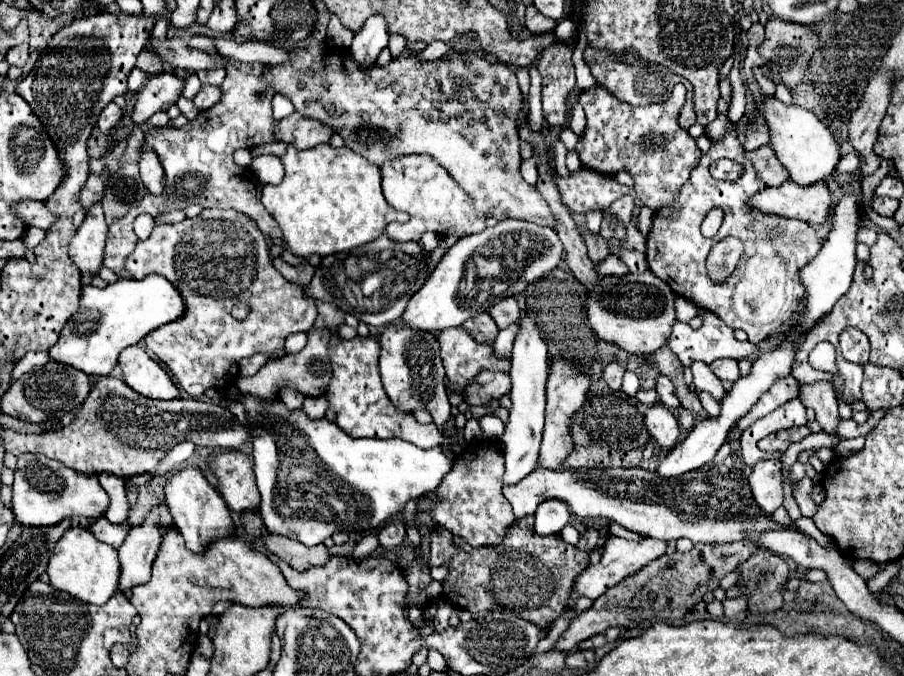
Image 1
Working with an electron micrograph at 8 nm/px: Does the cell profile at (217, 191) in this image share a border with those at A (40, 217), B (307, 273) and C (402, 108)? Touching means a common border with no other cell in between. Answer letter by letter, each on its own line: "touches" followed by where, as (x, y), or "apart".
A: apart
B: apart
C: touches (316, 119)

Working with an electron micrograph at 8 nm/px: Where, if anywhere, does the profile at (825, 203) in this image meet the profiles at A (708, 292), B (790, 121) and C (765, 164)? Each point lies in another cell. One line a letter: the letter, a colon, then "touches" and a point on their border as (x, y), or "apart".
A: touches (773, 213)
B: touches (805, 186)
C: touches (777, 186)

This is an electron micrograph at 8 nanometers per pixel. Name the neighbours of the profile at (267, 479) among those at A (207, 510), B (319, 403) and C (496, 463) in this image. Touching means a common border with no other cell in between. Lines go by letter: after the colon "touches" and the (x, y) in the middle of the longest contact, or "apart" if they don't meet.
A: apart
B: touches (309, 417)
C: touches (439, 483)

